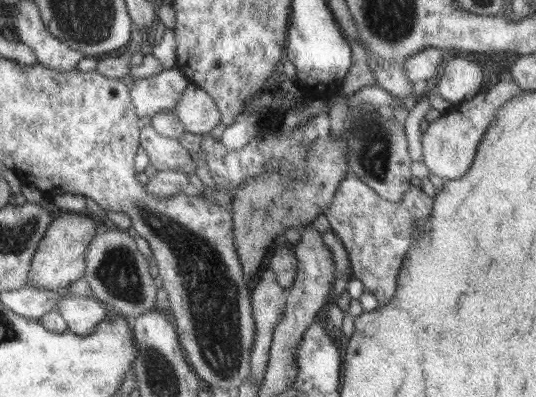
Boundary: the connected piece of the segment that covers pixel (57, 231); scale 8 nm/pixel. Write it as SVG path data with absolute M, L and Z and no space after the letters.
M70 212L59 215L46 231L46 237L34 255L29 267L29 280L33 281L37 288L58 291L68 288L71 283L84 277L86 251L101 230L100 222L93 214Z

